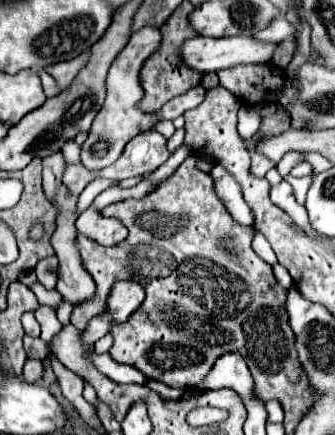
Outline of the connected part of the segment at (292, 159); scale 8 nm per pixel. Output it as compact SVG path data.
M291 150L291 152L287 152L287 154L279 160L277 170L279 170L281 176L287 176L289 170L291 170L293 166L297 166L299 162L303 162L303 160L305 160L305 154L303 154L303 152L295 152L295 150Z

